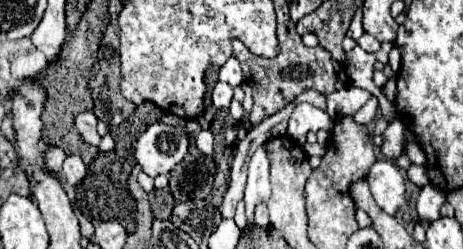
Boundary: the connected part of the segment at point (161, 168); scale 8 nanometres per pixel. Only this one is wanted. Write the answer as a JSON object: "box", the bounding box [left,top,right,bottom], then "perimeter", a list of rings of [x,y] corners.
{"box":[135,119,199,177],"perimeter":[[[183,119],[181,125],[153,123],[139,135],[135,145],[135,159],[151,177],[169,173],[189,151],[191,131],[187,125],[199,125],[197,119]]]}

